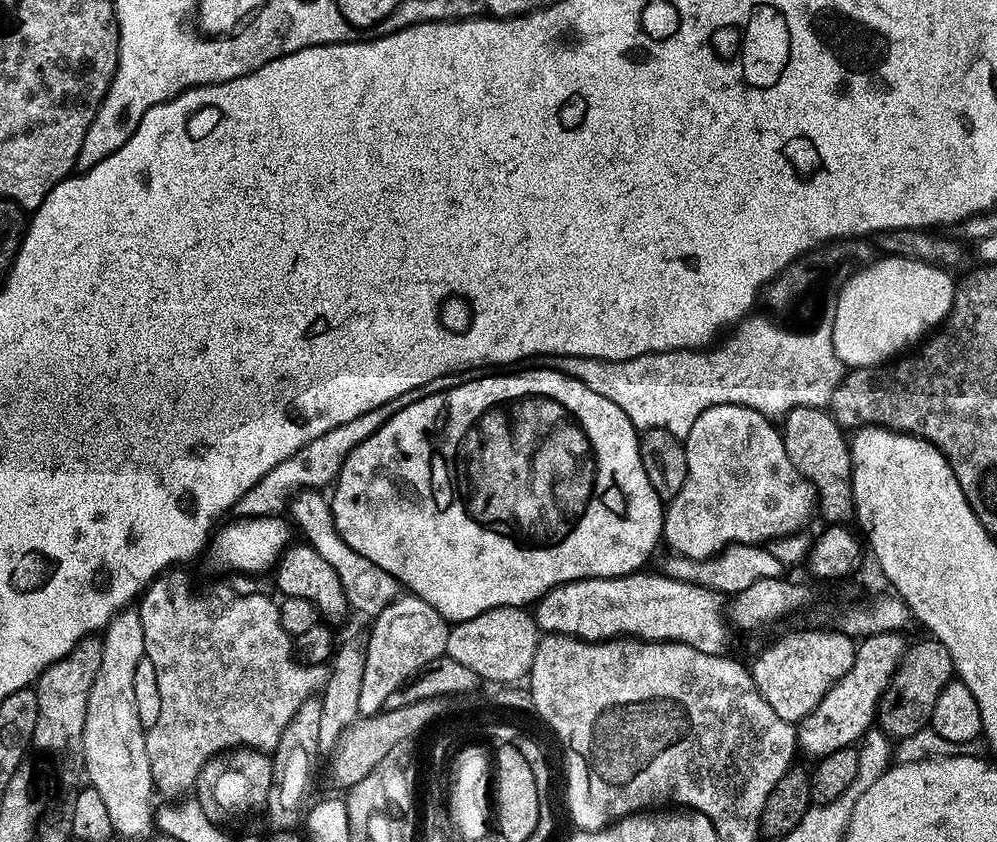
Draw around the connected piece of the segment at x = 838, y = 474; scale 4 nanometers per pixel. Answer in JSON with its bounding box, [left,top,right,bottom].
[782,408,854,522]

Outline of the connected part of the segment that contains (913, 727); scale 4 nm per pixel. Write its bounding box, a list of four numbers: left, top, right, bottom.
[887,638,953,738]

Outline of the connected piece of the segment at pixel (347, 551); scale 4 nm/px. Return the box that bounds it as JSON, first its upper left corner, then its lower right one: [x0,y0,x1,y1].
[290,490,402,614]

